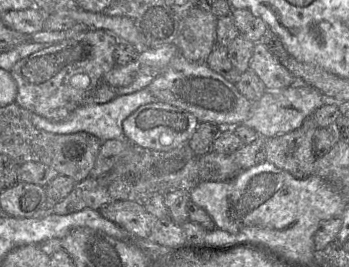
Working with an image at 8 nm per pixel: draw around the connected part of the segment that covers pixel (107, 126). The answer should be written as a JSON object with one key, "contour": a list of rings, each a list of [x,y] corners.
{"contour":[[[145,88],[140,91],[116,96],[111,101],[104,104],[87,104],[76,108],[65,120],[53,122],[37,114],[31,114],[30,120],[32,124],[40,130],[54,134],[71,134],[77,132],[86,132],[96,136],[101,142],[110,139],[123,138],[122,123],[129,115],[131,115],[140,106],[157,101],[157,99]]]}

